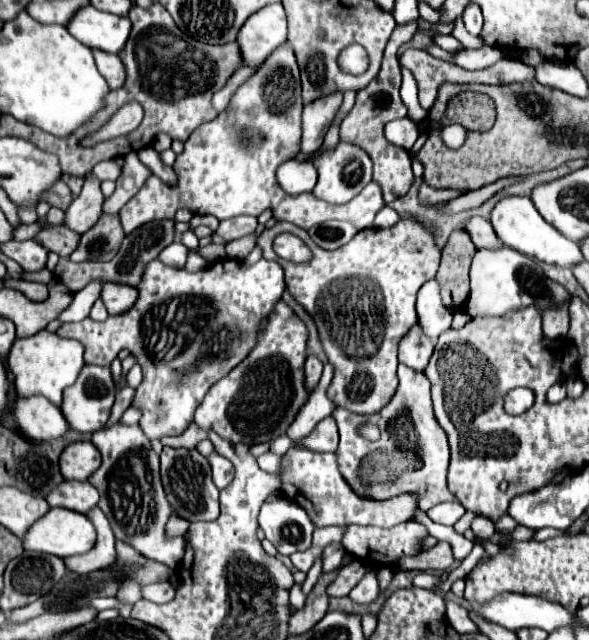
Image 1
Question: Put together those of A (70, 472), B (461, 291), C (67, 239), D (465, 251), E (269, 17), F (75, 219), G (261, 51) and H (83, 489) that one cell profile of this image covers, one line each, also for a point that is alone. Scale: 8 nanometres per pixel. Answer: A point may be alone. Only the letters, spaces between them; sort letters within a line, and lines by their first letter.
A
B D
C
E G
F
H

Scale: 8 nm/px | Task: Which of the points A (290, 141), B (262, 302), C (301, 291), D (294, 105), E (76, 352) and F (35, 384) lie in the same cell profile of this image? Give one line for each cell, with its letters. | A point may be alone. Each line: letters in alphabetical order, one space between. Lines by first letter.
A D
B
C
E F

